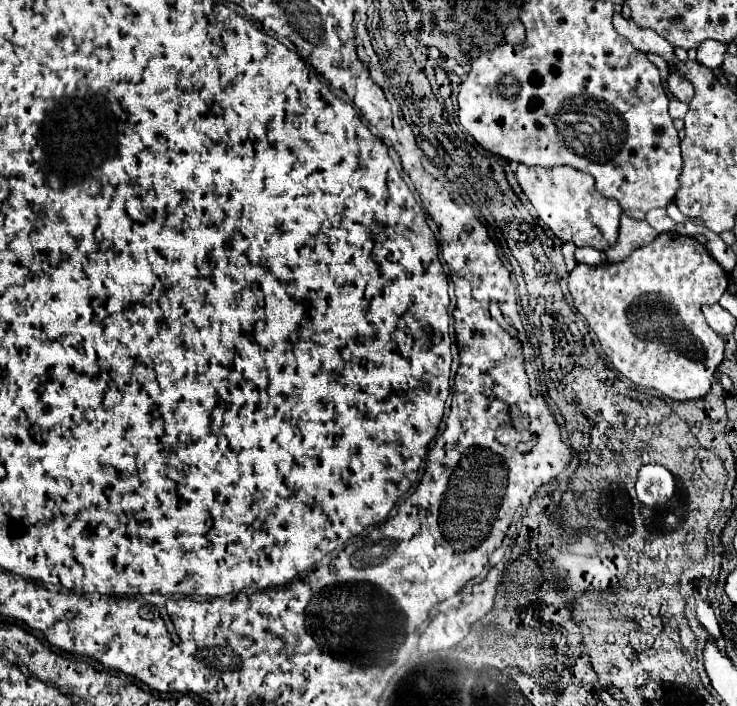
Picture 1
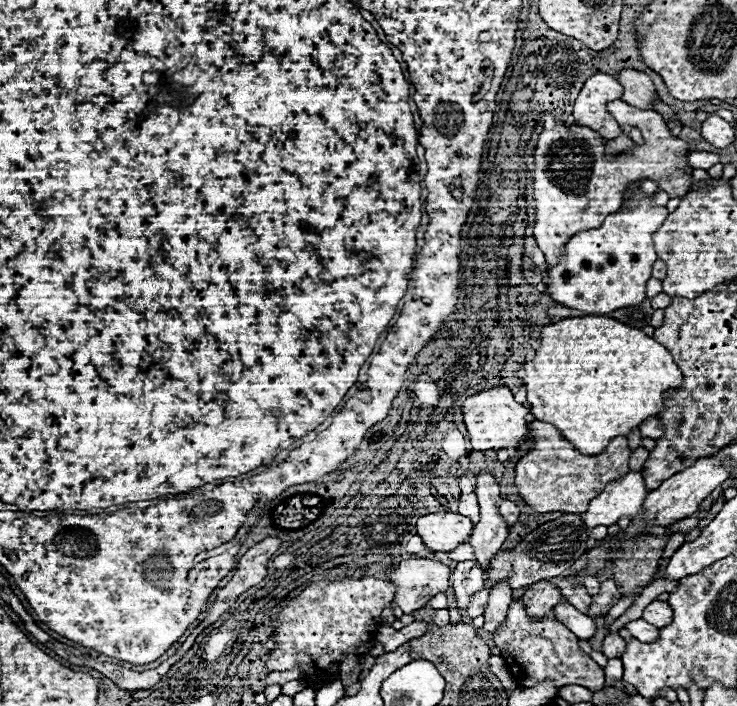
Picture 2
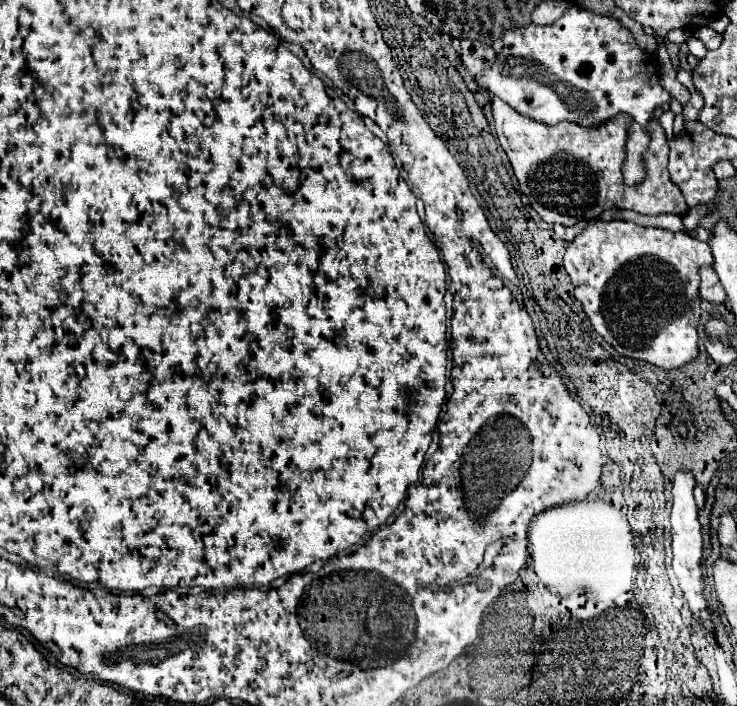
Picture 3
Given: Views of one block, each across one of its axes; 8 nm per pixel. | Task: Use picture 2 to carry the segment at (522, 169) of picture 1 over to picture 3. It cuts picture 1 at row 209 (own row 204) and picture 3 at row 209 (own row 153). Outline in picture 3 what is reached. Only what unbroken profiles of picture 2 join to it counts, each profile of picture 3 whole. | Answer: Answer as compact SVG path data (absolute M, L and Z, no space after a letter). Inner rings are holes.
M492 96L492 114L494 114L496 136L500 140L500 146L508 154L508 160L518 178L520 192L530 200L532 208L540 214L540 218L546 224L574 226L580 220L598 218L606 208L628 208L640 214L676 214L676 216L684 216L688 212L682 192L672 184L668 174L668 138L660 120L652 118L652 122L648 122L650 146L644 152L646 178L636 186L628 186L624 182L622 166L626 162L626 140L632 118L628 118L626 114L616 114L616 118L610 118L608 122L604 122L604 126L588 128L588 126L576 126L574 122L558 122L556 126L544 126L542 122L532 122L532 118L516 114L516 110L512 110L506 102L502 102L496 96Z

